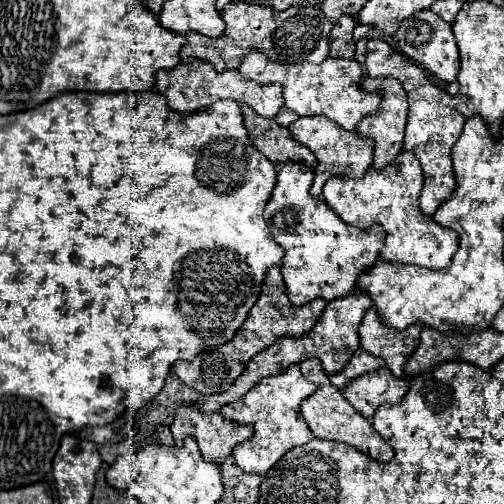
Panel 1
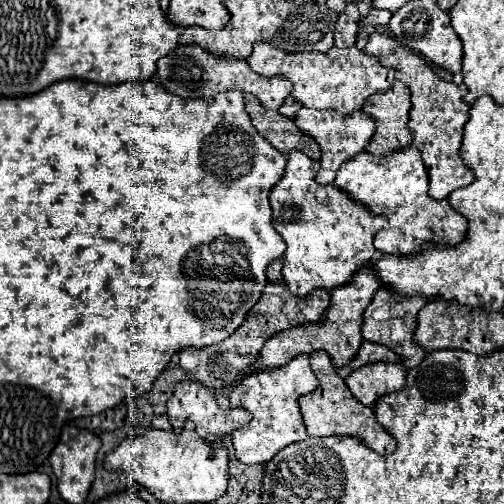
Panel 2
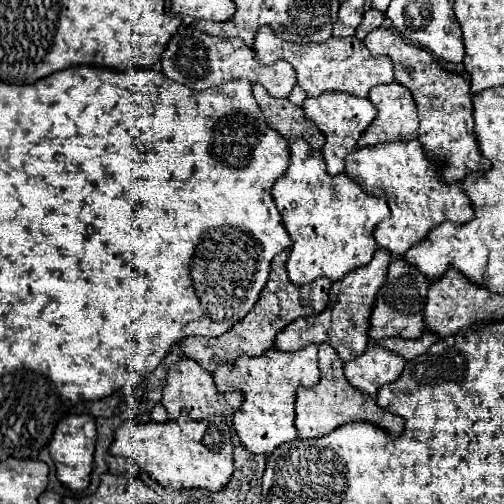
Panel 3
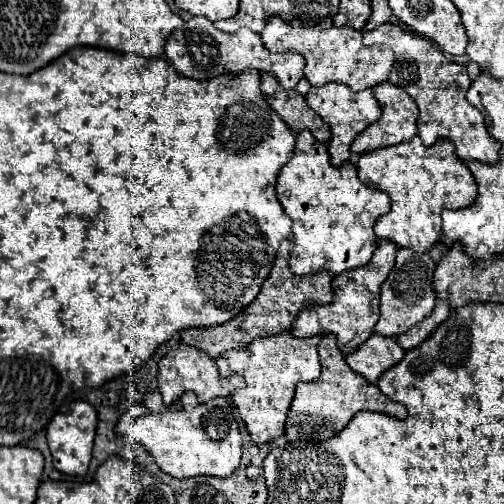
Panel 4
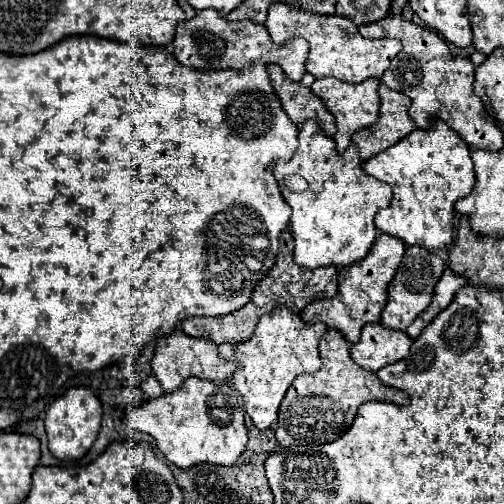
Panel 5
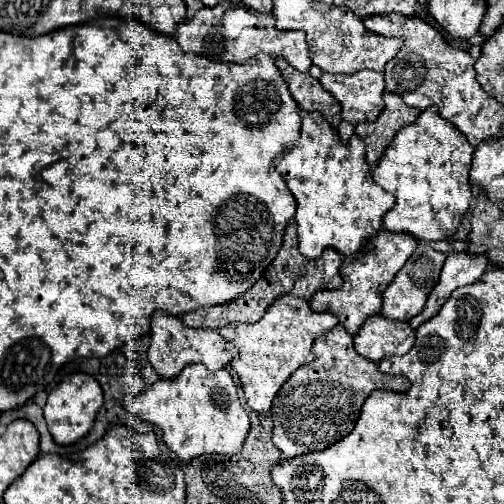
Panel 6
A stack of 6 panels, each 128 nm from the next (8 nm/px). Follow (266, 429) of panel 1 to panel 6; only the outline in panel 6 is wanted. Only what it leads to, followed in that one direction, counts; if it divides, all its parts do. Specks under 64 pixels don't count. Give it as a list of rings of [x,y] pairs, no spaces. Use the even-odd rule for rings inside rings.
[[[284,294],[266,310],[266,314],[256,324],[230,324],[218,330],[226,340],[230,340],[232,346],[238,348],[238,358],[230,362],[230,368],[240,378],[248,408],[260,414],[268,414],[274,396],[290,378],[290,374],[314,360],[314,340],[320,334],[332,330],[336,324],[336,316],[328,312],[316,314],[308,308],[306,300]]]

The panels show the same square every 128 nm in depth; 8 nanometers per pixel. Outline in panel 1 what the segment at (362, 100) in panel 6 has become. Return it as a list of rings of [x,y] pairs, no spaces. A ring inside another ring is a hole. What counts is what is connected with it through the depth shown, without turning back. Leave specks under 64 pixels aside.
[[[306,116],[298,118],[288,126],[292,138],[300,142],[302,146],[308,146],[308,150],[314,152],[316,156],[316,168],[314,168],[314,184],[310,188],[310,194],[314,198],[322,196],[322,186],[332,178],[332,176],[344,176],[344,178],[360,178],[368,170],[372,162],[372,140],[360,138],[356,132],[346,132],[340,128],[336,122],[324,118],[324,116]]]

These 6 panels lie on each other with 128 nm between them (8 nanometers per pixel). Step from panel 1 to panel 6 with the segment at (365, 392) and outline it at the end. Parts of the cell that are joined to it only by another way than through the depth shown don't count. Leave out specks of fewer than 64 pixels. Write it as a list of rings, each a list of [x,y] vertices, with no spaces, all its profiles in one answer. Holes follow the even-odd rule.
[[[372,316],[364,322],[354,336],[354,350],[372,362],[380,362],[388,356],[404,356],[414,344],[414,330],[408,322],[388,320],[384,316]]]

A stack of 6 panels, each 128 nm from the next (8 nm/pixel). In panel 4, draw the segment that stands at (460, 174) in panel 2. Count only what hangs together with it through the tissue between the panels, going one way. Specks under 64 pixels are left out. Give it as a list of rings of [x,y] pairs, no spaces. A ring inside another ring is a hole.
[[[386,22],[382,26],[376,26],[370,32],[362,32],[362,36],[364,36],[364,46],[384,44],[394,52],[396,58],[394,58],[390,82],[394,86],[404,88],[418,104],[420,108],[418,132],[426,146],[432,146],[436,140],[448,140],[454,144],[458,158],[462,162],[478,160],[482,164],[494,164],[498,160],[500,144],[492,140],[492,136],[488,134],[484,126],[484,116],[480,114],[480,110],[476,110],[466,100],[470,78],[464,66],[452,64],[434,42],[422,36],[416,36],[414,32],[404,30],[398,24]]]

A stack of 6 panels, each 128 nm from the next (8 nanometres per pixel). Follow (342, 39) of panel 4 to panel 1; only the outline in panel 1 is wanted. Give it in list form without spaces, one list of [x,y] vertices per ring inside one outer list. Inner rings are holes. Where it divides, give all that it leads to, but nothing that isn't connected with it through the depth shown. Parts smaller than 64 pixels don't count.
[[[250,52],[240,68],[240,76],[260,82],[260,84],[280,84],[282,86],[282,98],[284,106],[298,116],[326,116],[340,124],[344,130],[356,130],[356,124],[370,114],[376,114],[376,108],[380,104],[380,96],[374,92],[360,90],[360,80],[364,76],[362,66],[356,60],[344,60],[344,58],[326,58],[322,64],[278,64],[270,62],[262,52]]]

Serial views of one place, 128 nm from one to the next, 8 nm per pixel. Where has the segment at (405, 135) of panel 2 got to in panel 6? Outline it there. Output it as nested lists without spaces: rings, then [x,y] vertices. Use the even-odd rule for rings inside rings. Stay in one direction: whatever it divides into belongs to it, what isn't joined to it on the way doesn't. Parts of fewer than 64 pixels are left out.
[[[384,92],[384,110],[374,122],[360,122],[356,126],[356,134],[364,140],[366,144],[366,160],[370,168],[376,168],[380,156],[396,136],[396,132],[408,124],[412,124],[420,110],[408,108],[404,100],[392,92]]]

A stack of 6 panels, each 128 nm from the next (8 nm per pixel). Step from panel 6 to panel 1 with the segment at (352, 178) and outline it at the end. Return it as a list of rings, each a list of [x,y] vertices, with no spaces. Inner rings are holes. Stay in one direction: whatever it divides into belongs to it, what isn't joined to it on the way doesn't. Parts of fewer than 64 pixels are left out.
[[[286,162],[276,178],[274,192],[264,208],[264,220],[274,240],[284,248],[282,276],[292,306],[302,306],[314,298],[336,300],[354,292],[360,272],[372,268],[384,242],[384,228],[354,228],[336,216],[324,200],[310,196],[314,170],[304,164]]]

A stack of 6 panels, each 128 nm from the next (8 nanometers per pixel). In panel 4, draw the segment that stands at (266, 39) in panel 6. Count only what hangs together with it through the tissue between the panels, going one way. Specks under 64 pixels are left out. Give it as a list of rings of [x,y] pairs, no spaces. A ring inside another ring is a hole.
[[[204,16],[190,18],[182,28],[172,32],[166,40],[166,60],[172,64],[172,68],[188,76],[192,80],[210,80],[222,74],[239,74],[258,70],[258,72],[270,72],[276,76],[278,84],[286,90],[296,88],[296,84],[304,78],[304,56],[296,52],[284,52],[284,54],[272,54],[264,50],[260,44],[260,36],[254,34],[248,28],[240,28],[236,34],[224,34],[214,28],[214,24]]]

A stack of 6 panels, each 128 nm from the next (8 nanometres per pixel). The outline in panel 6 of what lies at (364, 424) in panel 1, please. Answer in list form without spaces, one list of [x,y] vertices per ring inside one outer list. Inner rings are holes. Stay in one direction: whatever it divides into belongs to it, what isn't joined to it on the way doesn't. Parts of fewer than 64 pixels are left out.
[[[336,324],[330,332],[316,338],[314,354],[316,360],[298,368],[288,378],[288,384],[280,388],[280,394],[272,404],[272,442],[286,458],[318,452],[320,440],[324,442],[324,434],[328,434],[328,440],[340,440],[346,434],[350,434],[360,416],[362,404],[370,396],[370,392],[408,392],[410,388],[410,380],[406,380],[404,376],[382,374],[378,372],[378,364],[360,358],[360,354],[356,354],[354,350],[352,336],[344,332],[342,324]]]

